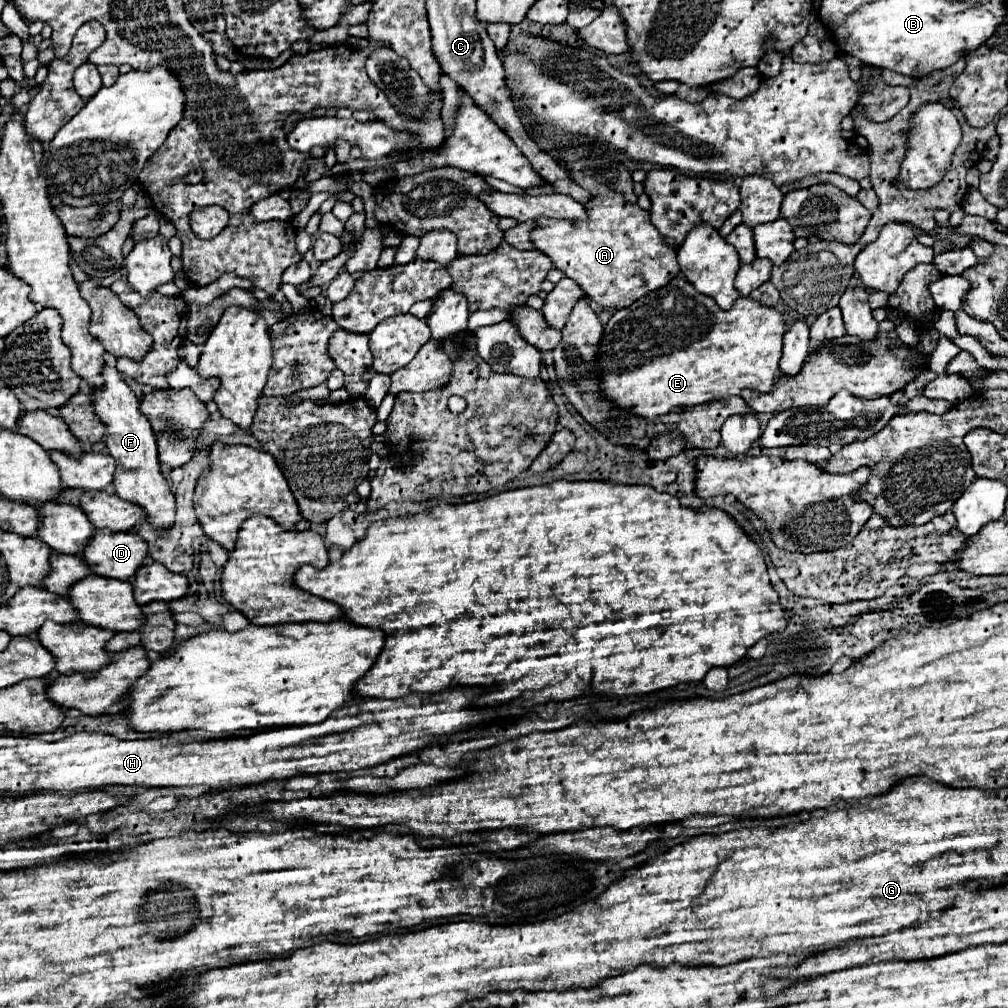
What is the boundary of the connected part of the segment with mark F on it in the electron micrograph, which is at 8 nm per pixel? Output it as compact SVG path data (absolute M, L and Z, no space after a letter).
M104 365L102 369L104 385L92 391L92 403L94 403L94 413L100 417L102 423L106 423L106 447L110 455L118 463L118 473L114 475L114 489L120 499L132 501L148 513L148 521L154 525L154 529L166 529L174 525L174 495L170 485L166 483L162 471L160 471L160 461L158 461L158 451L156 451L156 437L152 433L150 421L140 413L140 401L134 395L134 391L126 385L126 381L120 377L116 367Z

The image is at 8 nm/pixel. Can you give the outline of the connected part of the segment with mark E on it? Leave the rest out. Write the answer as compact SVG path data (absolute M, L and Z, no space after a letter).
M678 275L666 287L644 295L642 299L634 301L630 307L618 309L610 317L610 321L604 325L604 333L602 333L602 339L600 339L600 345L598 345L598 355L596 355L596 365L600 367L600 377L598 377L600 393L606 399L610 399L610 403L614 403L616 407L620 407L620 409L624 409L628 413L634 413L636 417L642 417L642 419L656 419L660 415L670 413L672 409L696 407L696 405L702 405L702 403L722 399L726 395L740 395L742 389L756 389L756 391L768 393L772 389L772 383L776 381L776 375L778 375L778 361L780 361L780 355L782 355L782 335L784 335L784 331L786 331L786 325L782 321L782 315L776 309L758 305L750 297L738 297L734 301L734 307L724 311L724 309L720 309L716 305L716 301L712 297L698 293L694 289L694 285L690 285L690 281L686 281L682 275Z

